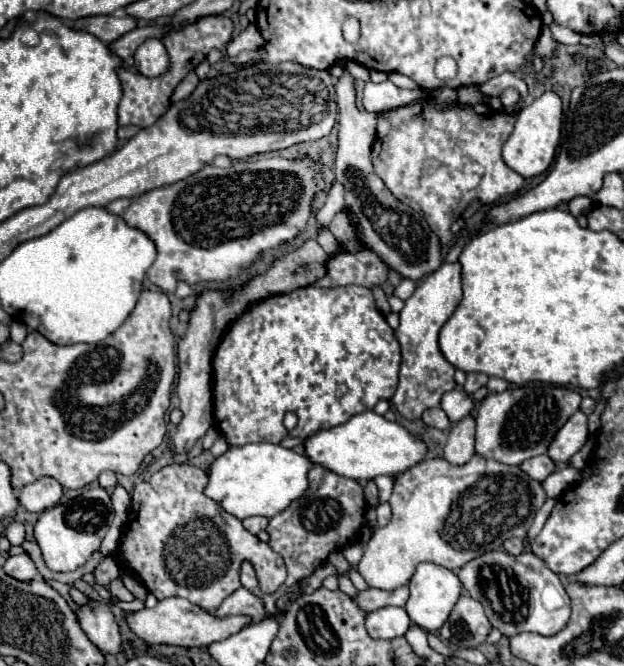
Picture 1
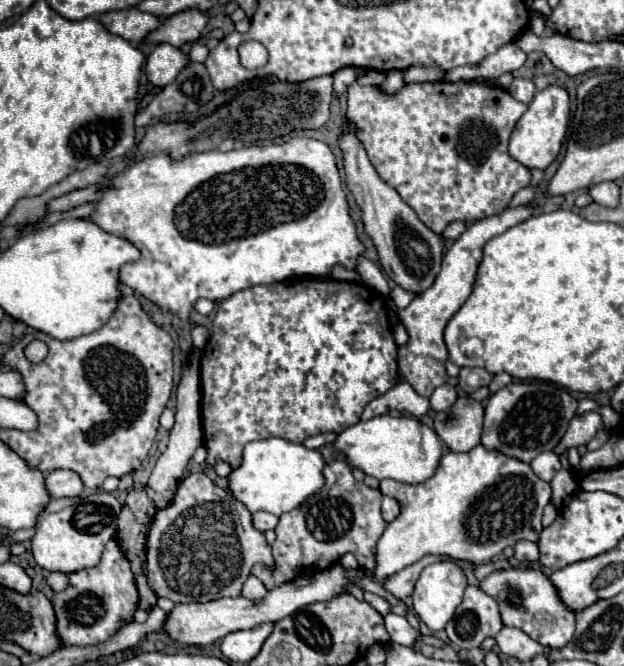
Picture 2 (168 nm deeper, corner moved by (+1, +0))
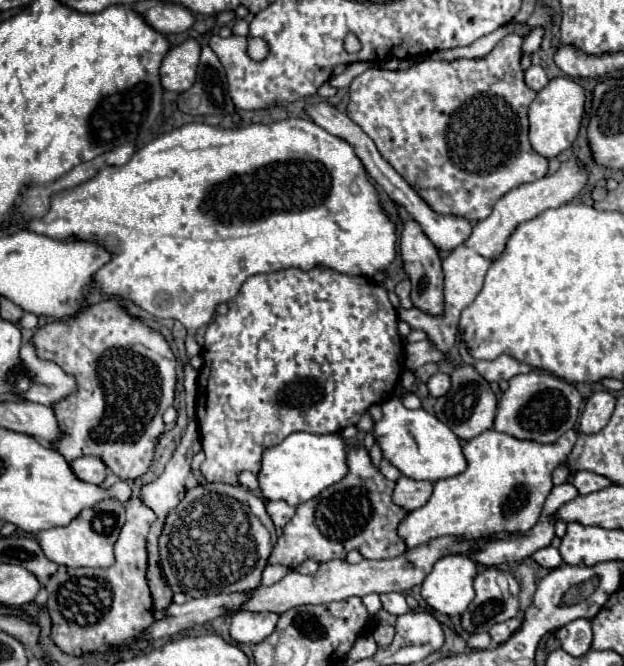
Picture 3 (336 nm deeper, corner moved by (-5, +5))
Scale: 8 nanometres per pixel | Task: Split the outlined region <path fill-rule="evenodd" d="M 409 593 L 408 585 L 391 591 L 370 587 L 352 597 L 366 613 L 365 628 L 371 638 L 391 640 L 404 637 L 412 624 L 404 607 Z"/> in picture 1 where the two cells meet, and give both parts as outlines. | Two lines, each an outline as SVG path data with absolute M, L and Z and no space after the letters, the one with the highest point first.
M408 585L391 591L370 587L366 590L358 591L352 599L361 610L365 611L365 613L370 613L387 606L404 607L407 599L409 599L409 593Z
M387 606L375 612L366 613L365 617L365 628L374 640L404 637L411 624L405 607Z

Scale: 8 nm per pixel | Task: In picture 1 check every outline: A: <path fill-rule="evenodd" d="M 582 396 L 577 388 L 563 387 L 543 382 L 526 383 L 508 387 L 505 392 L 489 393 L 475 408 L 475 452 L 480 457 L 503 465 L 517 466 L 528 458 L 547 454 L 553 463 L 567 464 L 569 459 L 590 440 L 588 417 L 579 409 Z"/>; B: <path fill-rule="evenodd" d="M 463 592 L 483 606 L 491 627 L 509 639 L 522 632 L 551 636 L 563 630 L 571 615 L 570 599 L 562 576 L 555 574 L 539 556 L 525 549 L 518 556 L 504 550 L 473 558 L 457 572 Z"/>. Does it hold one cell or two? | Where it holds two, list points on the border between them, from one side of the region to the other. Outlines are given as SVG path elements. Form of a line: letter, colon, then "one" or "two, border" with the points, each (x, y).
A: two, border (579, 410), (577, 409), (557, 430), (546, 452)
B: one

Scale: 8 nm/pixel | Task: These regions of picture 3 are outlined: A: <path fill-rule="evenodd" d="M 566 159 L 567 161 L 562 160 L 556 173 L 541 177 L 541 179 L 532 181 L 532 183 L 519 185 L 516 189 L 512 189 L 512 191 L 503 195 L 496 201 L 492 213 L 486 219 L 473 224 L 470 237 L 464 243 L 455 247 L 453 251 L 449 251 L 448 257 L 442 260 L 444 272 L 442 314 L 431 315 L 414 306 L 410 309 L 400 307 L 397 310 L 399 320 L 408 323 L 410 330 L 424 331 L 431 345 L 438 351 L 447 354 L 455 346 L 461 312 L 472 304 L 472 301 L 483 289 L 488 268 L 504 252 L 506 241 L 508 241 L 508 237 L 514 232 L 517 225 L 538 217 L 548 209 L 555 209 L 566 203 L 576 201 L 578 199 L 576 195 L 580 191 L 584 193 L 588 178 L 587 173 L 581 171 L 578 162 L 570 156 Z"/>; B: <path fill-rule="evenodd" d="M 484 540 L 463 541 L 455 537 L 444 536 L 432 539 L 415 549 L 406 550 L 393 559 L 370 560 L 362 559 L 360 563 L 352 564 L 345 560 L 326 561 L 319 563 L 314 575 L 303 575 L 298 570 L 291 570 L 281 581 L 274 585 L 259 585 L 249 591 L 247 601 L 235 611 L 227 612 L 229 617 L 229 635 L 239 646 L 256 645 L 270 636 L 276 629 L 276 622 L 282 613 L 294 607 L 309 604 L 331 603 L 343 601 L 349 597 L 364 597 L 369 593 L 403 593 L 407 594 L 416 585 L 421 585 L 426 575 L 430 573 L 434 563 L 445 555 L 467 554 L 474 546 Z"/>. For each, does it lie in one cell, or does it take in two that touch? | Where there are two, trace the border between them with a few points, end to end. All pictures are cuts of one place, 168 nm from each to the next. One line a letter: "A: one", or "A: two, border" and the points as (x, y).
A: one
B: two, border (278, 616), (274, 612), (238, 610), (230, 619)

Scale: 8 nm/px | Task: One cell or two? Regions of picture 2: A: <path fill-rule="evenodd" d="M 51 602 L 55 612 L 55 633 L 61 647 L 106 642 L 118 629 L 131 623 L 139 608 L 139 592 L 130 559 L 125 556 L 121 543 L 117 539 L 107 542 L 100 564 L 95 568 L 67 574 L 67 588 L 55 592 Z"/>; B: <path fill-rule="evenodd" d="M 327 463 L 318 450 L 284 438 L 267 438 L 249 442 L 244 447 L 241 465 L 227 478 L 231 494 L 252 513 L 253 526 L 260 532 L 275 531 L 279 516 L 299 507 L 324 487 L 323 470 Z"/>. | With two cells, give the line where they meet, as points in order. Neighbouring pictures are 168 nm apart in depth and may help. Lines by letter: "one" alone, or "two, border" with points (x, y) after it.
A: one
B: two, border (252, 513), (262, 509), (270, 511), (278, 517)

